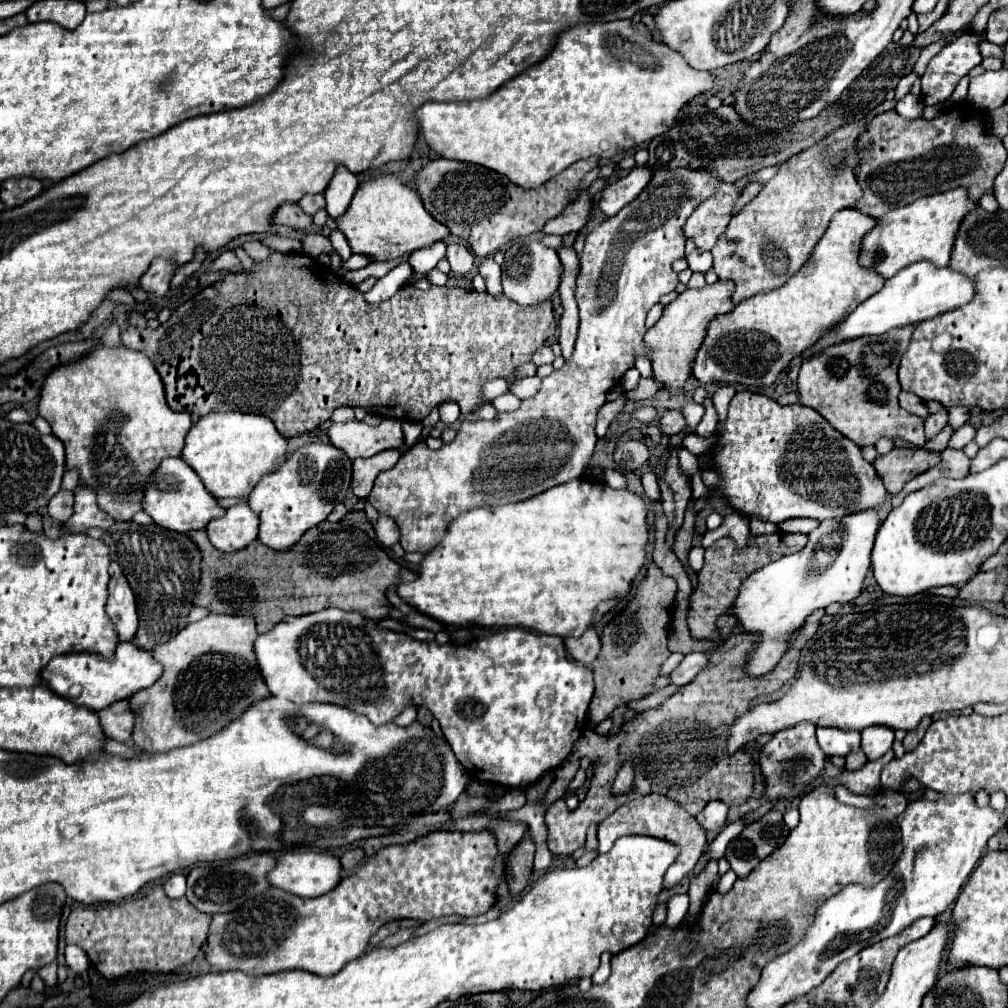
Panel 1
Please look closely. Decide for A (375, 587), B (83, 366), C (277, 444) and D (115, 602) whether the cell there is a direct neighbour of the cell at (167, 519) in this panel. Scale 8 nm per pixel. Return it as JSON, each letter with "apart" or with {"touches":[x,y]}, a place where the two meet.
{"A":{"touches":[196,530]},"B":{"touches":[151,477]},"C":{"touches":[199,476]},"D":"apart"}

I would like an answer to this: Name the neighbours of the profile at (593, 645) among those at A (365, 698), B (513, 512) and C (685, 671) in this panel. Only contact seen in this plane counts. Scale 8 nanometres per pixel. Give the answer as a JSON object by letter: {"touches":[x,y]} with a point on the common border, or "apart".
{"A":{"touches":[572,656]},"B":{"touches":[580,636]},"C":"apart"}

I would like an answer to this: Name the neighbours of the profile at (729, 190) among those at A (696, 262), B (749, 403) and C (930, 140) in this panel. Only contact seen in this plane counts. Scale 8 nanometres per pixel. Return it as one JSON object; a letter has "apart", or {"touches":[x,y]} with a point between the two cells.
{"A":{"touches":[702,249]},"B":"apart","C":"apart"}

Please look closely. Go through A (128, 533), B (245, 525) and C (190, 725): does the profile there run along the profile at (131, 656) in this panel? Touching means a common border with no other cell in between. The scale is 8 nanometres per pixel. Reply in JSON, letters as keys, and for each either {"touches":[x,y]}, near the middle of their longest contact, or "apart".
{"A":{"touches":[139,647]},"B":"apart","C":{"touches":[156,680]}}

